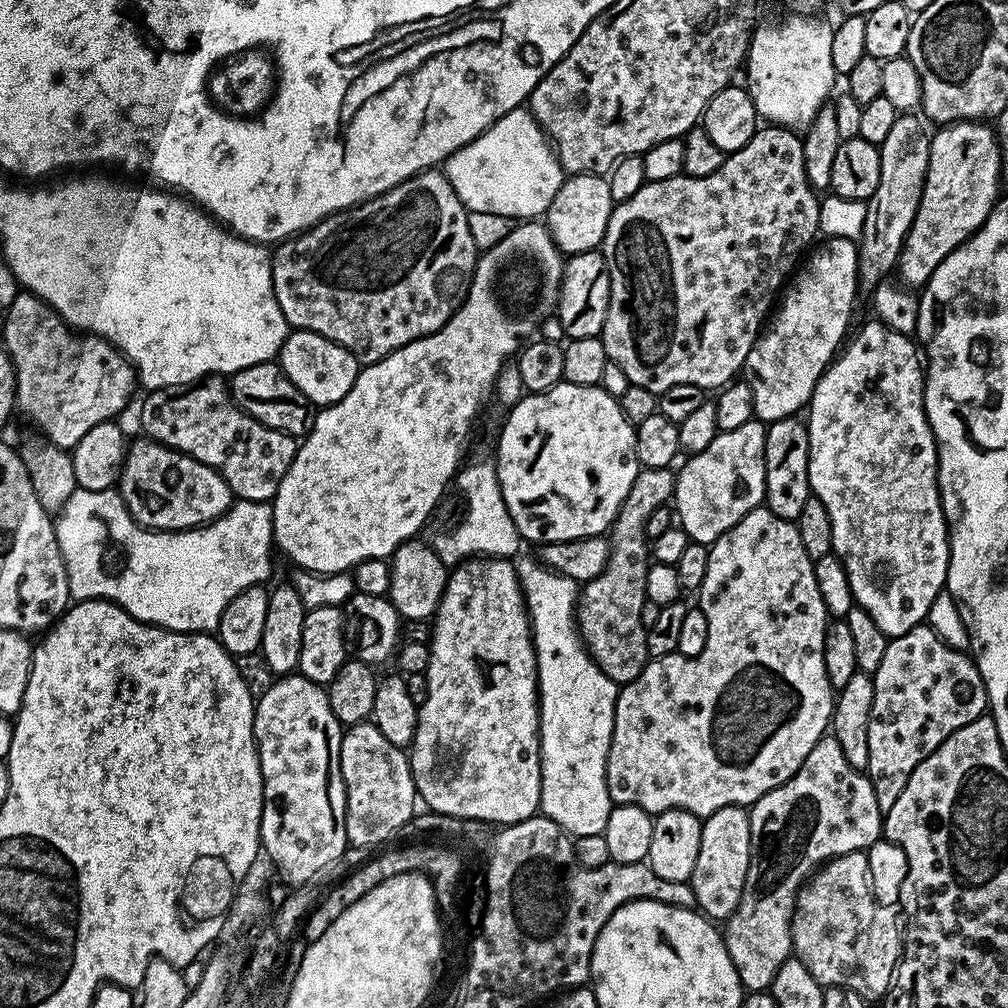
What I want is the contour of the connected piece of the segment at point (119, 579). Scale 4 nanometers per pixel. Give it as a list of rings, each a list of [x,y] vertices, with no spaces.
[[[77,487],[69,501],[54,520],[56,529],[56,541],[60,547],[60,553],[66,566],[68,575],[68,594],[73,601],[81,600],[110,600],[117,604],[119,608],[136,620],[141,620],[143,624],[155,624],[158,628],[167,628],[170,632],[203,632],[212,634],[217,631],[223,611],[226,610],[227,604],[243,591],[256,585],[263,585],[264,579],[272,572],[272,552],[274,556],[274,541],[272,539],[272,505],[268,502],[258,500],[237,499],[232,507],[220,516],[219,519],[205,524],[201,528],[190,528],[178,532],[161,532],[150,528],[141,528],[136,519],[128,512],[124,500],[121,499],[119,491],[109,490],[105,492],[90,492],[86,489]]]

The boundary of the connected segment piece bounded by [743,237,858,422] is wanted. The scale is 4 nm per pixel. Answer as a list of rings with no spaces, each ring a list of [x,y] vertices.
[[[842,237],[821,239],[783,289],[774,312],[776,321],[772,328],[765,327],[757,336],[744,363],[743,371],[752,391],[755,419],[773,422],[795,417],[799,408],[800,411],[807,409],[820,375],[828,369],[849,335],[848,323],[852,320],[856,288],[857,241]]]

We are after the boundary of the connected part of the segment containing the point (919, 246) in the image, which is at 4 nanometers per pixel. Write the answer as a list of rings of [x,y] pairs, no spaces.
[[[958,120],[931,133],[924,189],[895,267],[895,271],[900,272],[901,285],[912,290],[923,289],[934,270],[938,270],[942,258],[979,230],[1000,199],[1000,141],[997,133],[988,127],[984,122]]]

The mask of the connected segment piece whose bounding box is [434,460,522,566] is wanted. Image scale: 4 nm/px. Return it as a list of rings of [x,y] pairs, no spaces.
[[[488,460],[470,464],[461,467],[458,473],[458,485],[464,491],[464,521],[434,540],[436,553],[449,566],[473,558],[512,558],[522,545],[520,531],[514,526],[514,518],[510,518],[510,510],[506,510],[506,502],[502,498],[495,463]]]

